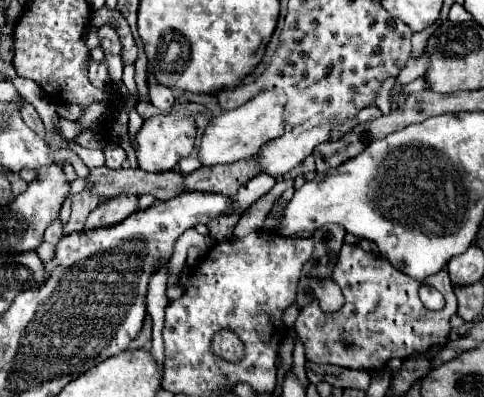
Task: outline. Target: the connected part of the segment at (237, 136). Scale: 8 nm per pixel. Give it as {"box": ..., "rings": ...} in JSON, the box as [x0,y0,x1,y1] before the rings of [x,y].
{"box":[198,89,286,167],"rings":[[[264,89],[256,97],[252,97],[246,105],[232,111],[224,111],[222,115],[214,117],[202,137],[202,145],[198,151],[198,159],[202,161],[202,165],[210,167],[210,165],[234,163],[246,157],[254,157],[262,149],[262,145],[282,137],[286,129],[286,121],[282,115],[284,105],[286,105],[286,95],[282,95],[280,91]]]}

